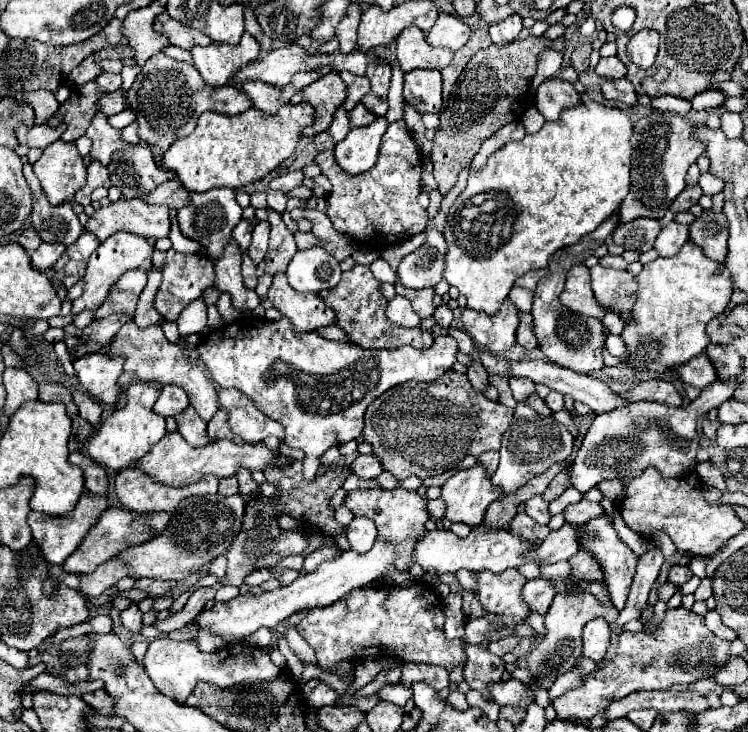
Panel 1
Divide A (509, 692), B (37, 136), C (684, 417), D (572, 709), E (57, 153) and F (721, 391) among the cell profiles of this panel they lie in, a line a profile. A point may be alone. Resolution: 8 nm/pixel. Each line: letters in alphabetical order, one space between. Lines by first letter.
A
B
C F
D
E

